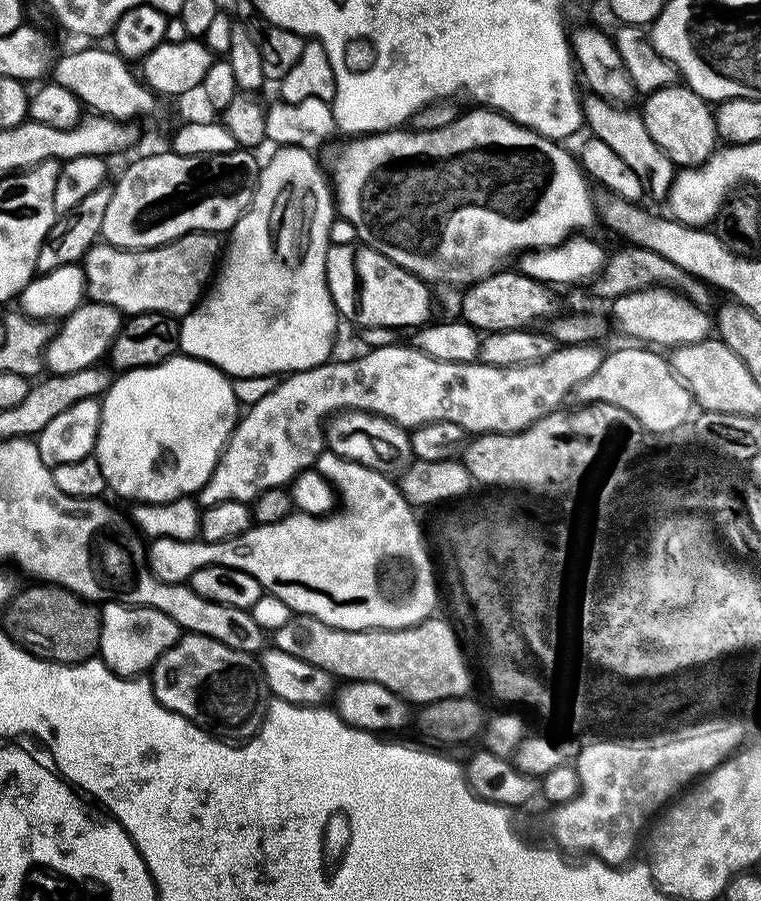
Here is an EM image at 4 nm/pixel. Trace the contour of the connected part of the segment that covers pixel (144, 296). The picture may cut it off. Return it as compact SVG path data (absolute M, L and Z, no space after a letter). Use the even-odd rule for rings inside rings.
M191 232L180 240L171 240L157 248L116 248L113 244L97 242L84 255L82 267L88 278L87 295L97 304L114 306L129 317L144 312L164 312L168 316L183 318L205 299L220 260L221 237L214 232Z

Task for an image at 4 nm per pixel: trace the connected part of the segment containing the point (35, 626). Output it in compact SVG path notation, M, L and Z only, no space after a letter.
M36 582L33 583L33 588L24 588L21 587L19 591L16 592L14 599L10 604L10 611L12 610L12 628L10 627L10 632L13 637L21 645L27 646L32 650L44 650L40 648L48 648L47 655L51 657L51 659L61 663L61 664L81 664L83 660L91 660L93 657L100 652L100 629L102 627L102 612L99 607L95 603L89 602L84 599L84 597L80 596L76 592L71 592L68 588L62 588L59 584L55 582Z

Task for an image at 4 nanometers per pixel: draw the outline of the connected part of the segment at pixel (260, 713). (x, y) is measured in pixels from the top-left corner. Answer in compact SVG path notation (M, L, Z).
M184 634L162 660L168 684L157 683L156 696L170 711L236 728L240 738L251 738L265 727L270 711L268 679L253 653L234 650L213 636Z

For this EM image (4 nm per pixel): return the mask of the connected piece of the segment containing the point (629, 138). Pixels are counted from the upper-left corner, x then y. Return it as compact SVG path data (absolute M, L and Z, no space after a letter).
M593 94L583 97L582 107L584 124L592 131L589 133L595 139L606 142L606 146L610 146L610 150L614 150L626 162L626 166L630 166L630 170L638 174L649 197L653 196L654 199L663 201L671 190L673 180L676 179L677 169L672 159L656 145L654 138L650 138L650 130L646 130L643 115L639 111L627 112L630 111L627 107L617 106Z

